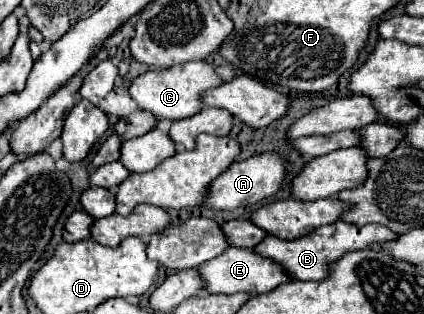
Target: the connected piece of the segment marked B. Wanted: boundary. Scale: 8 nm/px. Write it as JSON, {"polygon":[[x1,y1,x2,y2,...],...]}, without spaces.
{"polygon":[[337,221,337,223,325,225,325,227,317,229,317,231,313,231,313,235,305,235,305,237,293,239,293,241,283,241,283,239,267,235,253,251,259,253,261,257,273,259,279,267,285,267,285,273,291,279,297,279,297,281,321,281,321,279,327,277,329,263,339,259,343,253,365,249,365,247,375,247,381,241,389,241,389,239,395,239,395,237,397,235,391,229,383,227,383,225,355,227,355,225]]}

